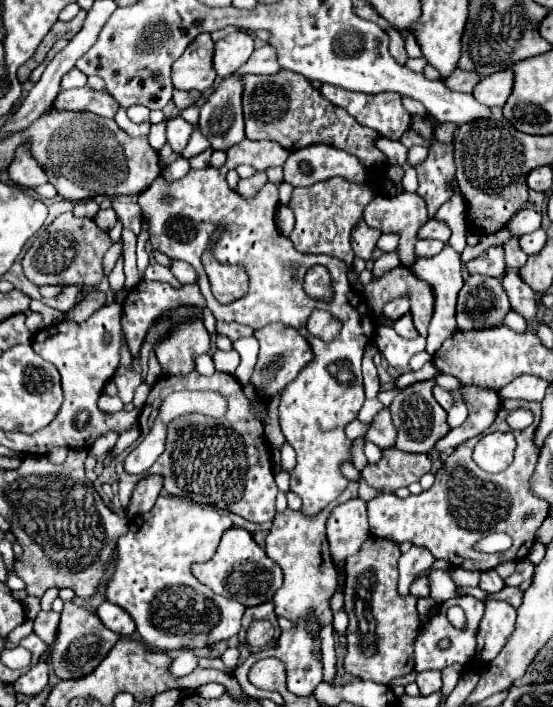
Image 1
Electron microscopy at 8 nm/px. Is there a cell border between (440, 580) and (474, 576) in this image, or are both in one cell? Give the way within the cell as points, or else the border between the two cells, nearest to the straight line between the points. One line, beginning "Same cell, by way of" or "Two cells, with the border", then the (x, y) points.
Two cells, with the border (449, 571), (452, 579), (454, 580), (454, 583), (456, 583), (457, 585), (457, 588), (460, 589)

